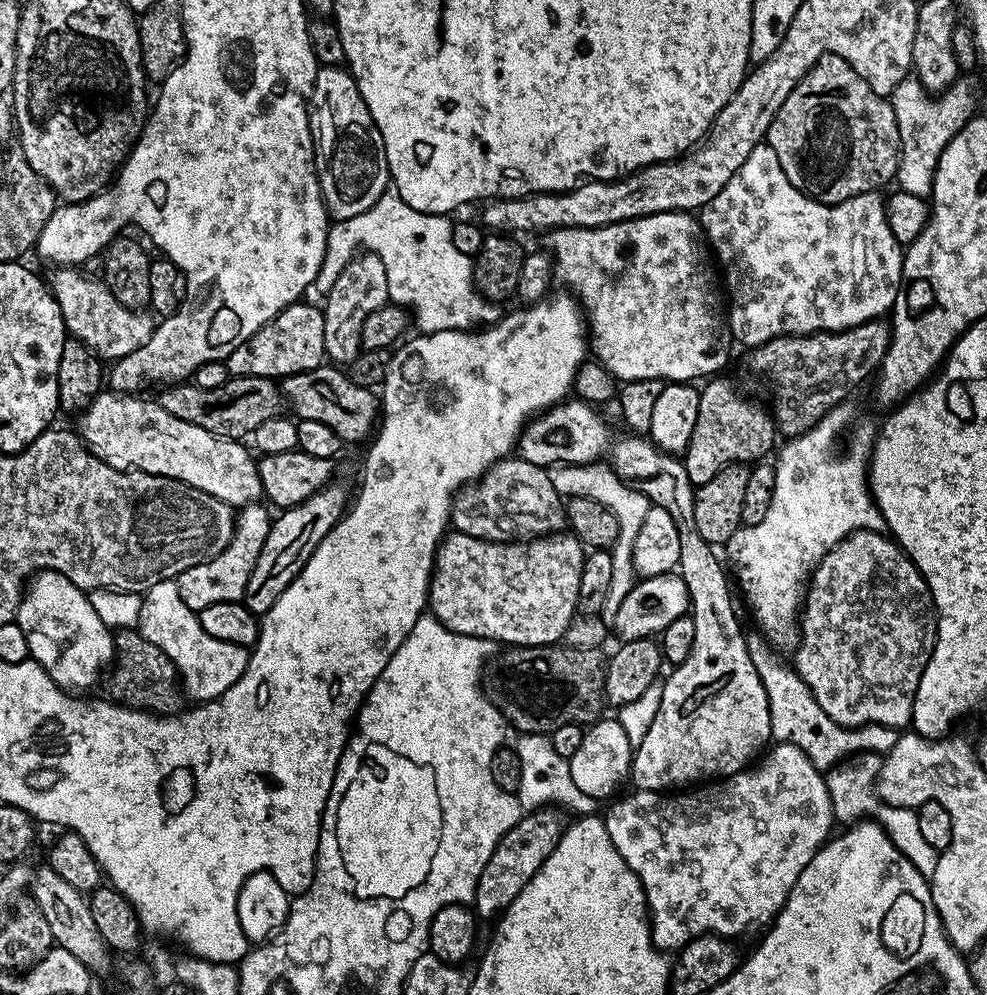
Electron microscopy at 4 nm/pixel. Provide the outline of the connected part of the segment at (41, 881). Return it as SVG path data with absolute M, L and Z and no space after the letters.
M41 866L35 869L30 895L40 907L41 916L46 918L46 926L53 934L55 947L70 950L70 954L74 954L74 958L78 958L78 962L82 962L93 974L111 970L113 951L98 932L97 923L91 914L89 897L85 893L70 886L70 882L65 879L58 878L52 868Z

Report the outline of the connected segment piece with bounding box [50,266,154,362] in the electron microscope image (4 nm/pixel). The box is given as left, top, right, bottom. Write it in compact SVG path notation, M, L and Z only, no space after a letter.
M60 266L53 272L56 273L53 274L52 280L50 279L52 296L58 302L67 335L81 340L101 361L118 361L150 342L154 327L153 317L147 311L122 306L122 302L118 302L118 298L110 294L103 279L91 280L90 277L83 276L80 273L83 271L76 266Z

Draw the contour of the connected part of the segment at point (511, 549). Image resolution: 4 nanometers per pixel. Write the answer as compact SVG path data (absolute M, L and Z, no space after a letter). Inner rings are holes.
M452 530L436 548L427 607L437 620L463 636L477 636L500 646L517 648L552 646L565 639L577 615L578 582L582 582L585 555L586 548L580 539L564 530L535 537L527 543L483 540Z

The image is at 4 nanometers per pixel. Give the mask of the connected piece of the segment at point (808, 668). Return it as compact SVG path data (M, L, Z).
M852 532L838 546L828 549L827 554L822 558L822 562L817 564L814 571L812 571L812 575L806 585L804 603L802 605L802 611L798 617L798 643L794 648L794 653L796 652L796 664L794 663L794 671L796 675L802 678L802 682L806 682L806 686L814 694L814 698L818 702L818 706L822 706L822 710L826 710L826 714L832 721L835 722L835 724L840 725L842 728L857 728L863 724L881 724L882 726L890 726L891 728L897 730L907 729L912 722L912 711L914 710L914 698L916 697L916 691L918 690L918 682L922 678L922 670L926 666L926 662L930 662L935 645L936 606L932 603L932 591L928 588L928 584L924 580L924 577L921 576L919 570L914 566L914 562L905 552L902 551L900 545L897 544L895 540L889 538L884 532Z

